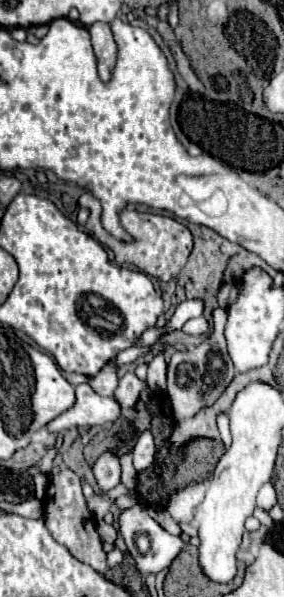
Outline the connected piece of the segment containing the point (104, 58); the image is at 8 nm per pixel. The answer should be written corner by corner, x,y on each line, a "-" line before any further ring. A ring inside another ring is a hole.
95,22
89,26
93,52
97,58
97,72
103,82
109,82
113,74
113,66
117,62
117,44
111,32
111,26
107,22

